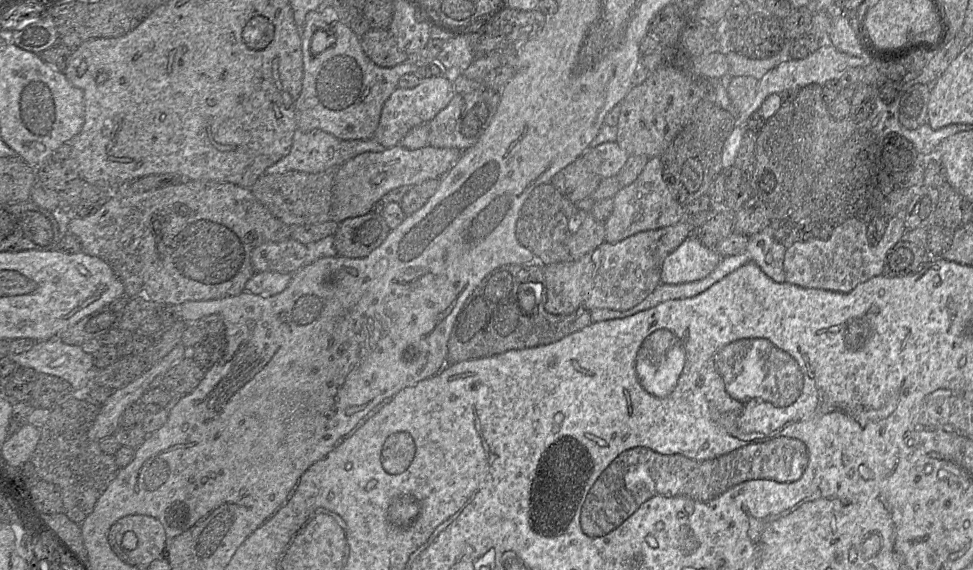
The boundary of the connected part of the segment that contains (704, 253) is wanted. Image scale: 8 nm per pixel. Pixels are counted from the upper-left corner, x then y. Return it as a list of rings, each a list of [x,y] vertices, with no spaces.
[[[692,234],[664,260],[661,284],[681,284],[702,280],[719,264],[721,256],[704,246]]]

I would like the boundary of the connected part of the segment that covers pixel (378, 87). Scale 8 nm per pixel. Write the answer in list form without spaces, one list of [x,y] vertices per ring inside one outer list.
[[[309,11],[300,28],[303,58],[303,83],[296,101],[295,115],[297,129],[309,132],[320,129],[341,141],[372,139],[378,127],[384,103],[397,88],[399,79],[405,74],[415,74],[420,78],[432,76],[428,68],[420,68],[409,62],[393,67],[379,67],[364,53],[358,37],[346,21],[331,20],[325,12]]]

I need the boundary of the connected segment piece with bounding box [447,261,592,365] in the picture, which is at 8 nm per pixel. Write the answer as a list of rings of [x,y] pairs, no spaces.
[[[531,261],[525,264],[504,265],[493,270],[468,297],[455,320],[448,340],[447,364],[551,344],[592,323],[588,309],[580,308],[570,314],[552,314],[545,309],[546,300],[544,271],[540,263]]]

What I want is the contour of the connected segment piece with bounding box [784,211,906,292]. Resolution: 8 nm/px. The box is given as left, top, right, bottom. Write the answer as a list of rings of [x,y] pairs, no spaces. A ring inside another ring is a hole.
[[[905,211],[888,219],[885,233],[877,244],[872,244],[868,240],[867,224],[859,219],[851,218],[836,226],[828,241],[810,239],[805,242],[795,242],[785,252],[786,282],[804,288],[850,292],[857,285],[882,275],[888,252],[904,239]]]

